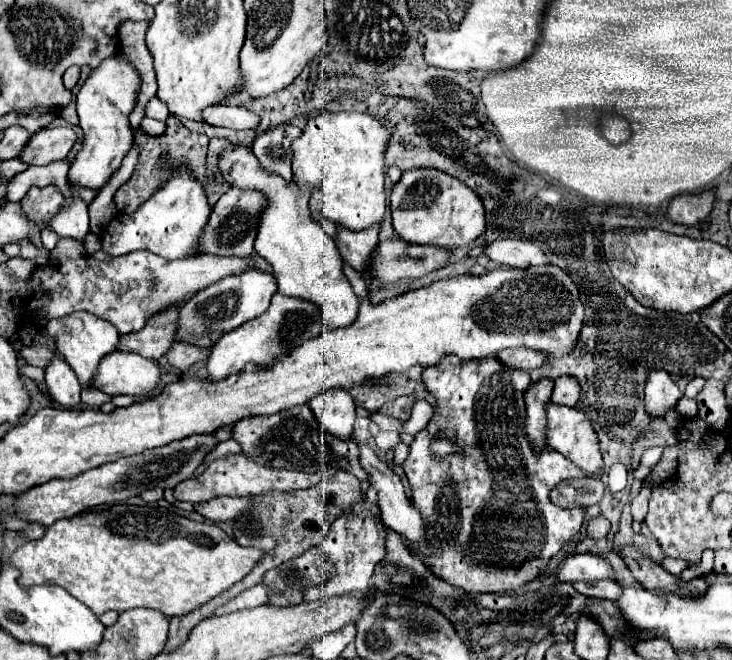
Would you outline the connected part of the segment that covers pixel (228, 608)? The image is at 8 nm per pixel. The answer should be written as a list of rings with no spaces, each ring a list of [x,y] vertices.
[[[258,584],[250,590],[244,590],[240,592],[236,598],[232,598],[230,602],[222,604],[216,614],[226,614],[226,612],[236,612],[240,608],[254,608],[254,606],[260,606],[260,604],[266,604],[268,602],[268,594],[266,594],[266,586],[264,584]]]

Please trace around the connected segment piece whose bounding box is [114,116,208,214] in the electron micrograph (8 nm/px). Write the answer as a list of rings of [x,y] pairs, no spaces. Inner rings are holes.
[[[176,116],[168,118],[168,128],[162,136],[150,136],[142,132],[140,128],[134,130],[134,142],[138,146],[138,162],[128,182],[124,182],[118,192],[114,194],[114,204],[122,214],[130,214],[136,210],[144,200],[152,196],[152,192],[170,176],[170,172],[176,168],[176,164],[186,162],[186,166],[194,172],[194,176],[204,182],[206,172],[206,150],[208,150],[208,136],[188,130]]]

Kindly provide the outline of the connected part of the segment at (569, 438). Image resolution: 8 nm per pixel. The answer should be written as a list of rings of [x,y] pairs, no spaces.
[[[550,402],[546,404],[546,418],[550,448],[558,448],[560,454],[580,464],[586,472],[594,472],[602,466],[598,432],[580,408],[556,406]]]

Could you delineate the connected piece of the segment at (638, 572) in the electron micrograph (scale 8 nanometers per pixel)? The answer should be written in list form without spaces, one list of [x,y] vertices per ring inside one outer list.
[[[634,544],[622,546],[622,558],[624,558],[626,566],[630,568],[632,576],[636,578],[636,582],[642,584],[644,588],[662,590],[662,592],[664,590],[680,592],[684,596],[688,596],[688,592],[704,592],[704,588],[708,588],[708,584],[700,576],[692,578],[690,582],[682,582],[680,578],[674,578],[674,574],[664,570],[658,562],[654,562],[650,556],[646,556]]]

